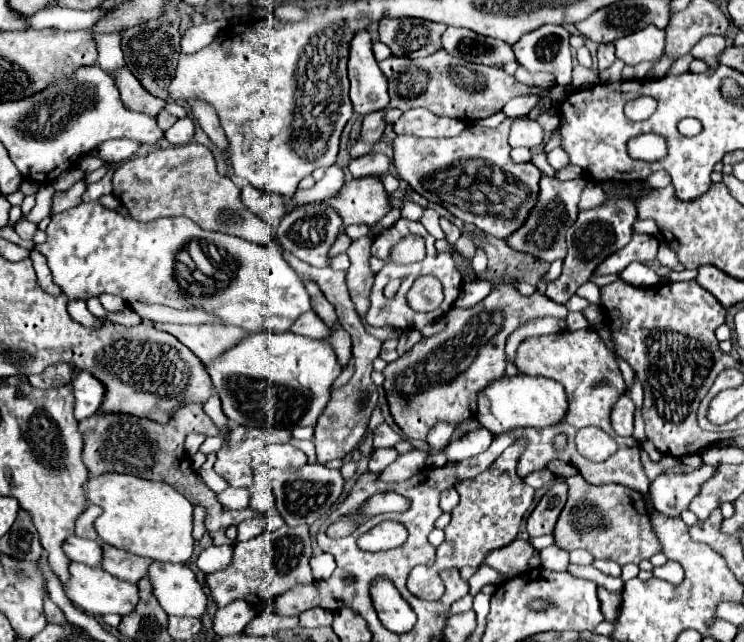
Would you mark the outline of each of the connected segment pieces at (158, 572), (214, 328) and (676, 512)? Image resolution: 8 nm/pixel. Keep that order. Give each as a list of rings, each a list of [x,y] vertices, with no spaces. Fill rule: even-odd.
[[[152,562],[148,568],[152,592],[166,614],[198,618],[206,610],[206,594],[186,564]]]
[[[152,322],[152,326],[160,332],[168,332],[176,336],[182,344],[186,344],[204,364],[232,348],[246,336],[246,330],[238,326],[226,324],[200,324],[200,326],[180,326],[180,324],[162,324]]]
[[[702,466],[690,474],[664,472],[650,484],[650,502],[652,506],[666,516],[680,516],[698,494],[704,480],[714,474],[714,466]]]

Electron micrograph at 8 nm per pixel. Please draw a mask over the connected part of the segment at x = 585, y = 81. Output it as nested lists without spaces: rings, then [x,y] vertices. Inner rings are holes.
[[[576,66],[572,72],[571,87],[573,90],[579,90],[585,87],[589,87],[590,84],[596,84],[598,82],[598,75],[594,74],[592,70],[584,68],[584,66]]]

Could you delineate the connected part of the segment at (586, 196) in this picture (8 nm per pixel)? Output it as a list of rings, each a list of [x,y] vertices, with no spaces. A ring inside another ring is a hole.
[[[588,182],[581,194],[580,208],[594,208],[594,206],[600,206],[604,200],[606,200],[606,194],[600,188],[600,184]]]

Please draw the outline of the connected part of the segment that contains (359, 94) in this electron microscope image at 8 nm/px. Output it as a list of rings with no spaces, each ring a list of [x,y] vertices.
[[[356,32],[350,44],[348,58],[350,78],[350,100],[358,114],[370,114],[388,106],[388,84],[386,76],[378,68],[372,52],[372,40],[368,32]]]

